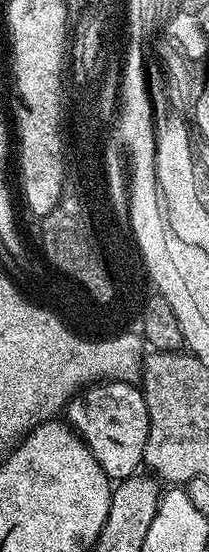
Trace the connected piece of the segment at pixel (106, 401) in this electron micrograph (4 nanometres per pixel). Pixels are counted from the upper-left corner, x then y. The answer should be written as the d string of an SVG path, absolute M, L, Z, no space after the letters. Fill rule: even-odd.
M99 381L97 385L87 385L70 398L64 417L70 428L90 448L96 463L100 463L111 482L124 481L143 468L142 456L148 443L148 407L137 384Z

